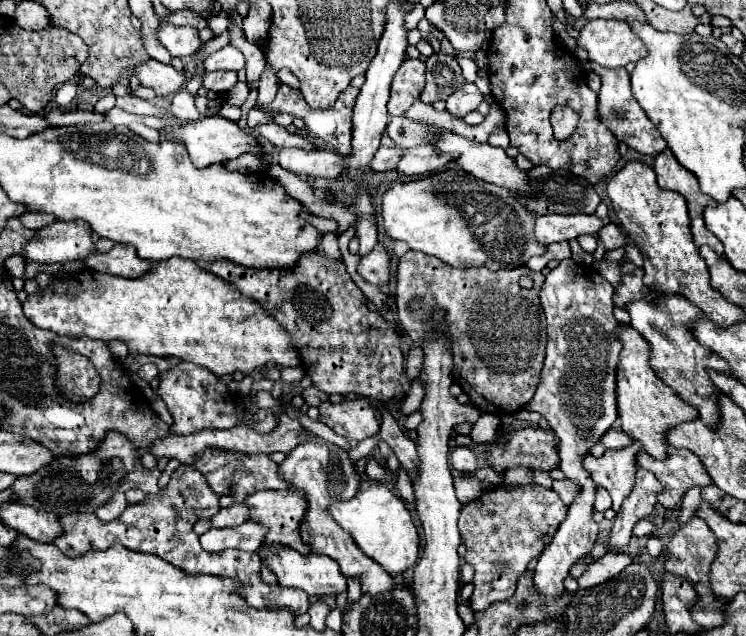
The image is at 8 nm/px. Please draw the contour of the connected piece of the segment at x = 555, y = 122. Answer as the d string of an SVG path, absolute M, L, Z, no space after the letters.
M556 107L556 111L552 111L550 121L552 121L552 127L554 127L554 137L558 141L568 139L572 135L572 131L576 129L576 123L578 123L576 113L568 107Z

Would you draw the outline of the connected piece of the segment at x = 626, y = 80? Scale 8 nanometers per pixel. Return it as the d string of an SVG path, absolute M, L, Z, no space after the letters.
M592 61L592 71L602 79L602 89L598 93L598 117L600 121L612 131L612 135L626 143L630 149L642 153L642 155L658 155L666 149L666 143L660 135L660 131L656 131L656 125L648 119L648 115L644 115L644 109L636 103L632 91L630 91L630 75L624 67L620 69L608 69L608 67L600 67L598 63Z

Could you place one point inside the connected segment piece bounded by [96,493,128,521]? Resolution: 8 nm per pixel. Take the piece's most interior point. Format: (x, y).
(112, 509)

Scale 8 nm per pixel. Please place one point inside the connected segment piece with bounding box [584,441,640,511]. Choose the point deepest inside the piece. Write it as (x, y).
(614, 471)

